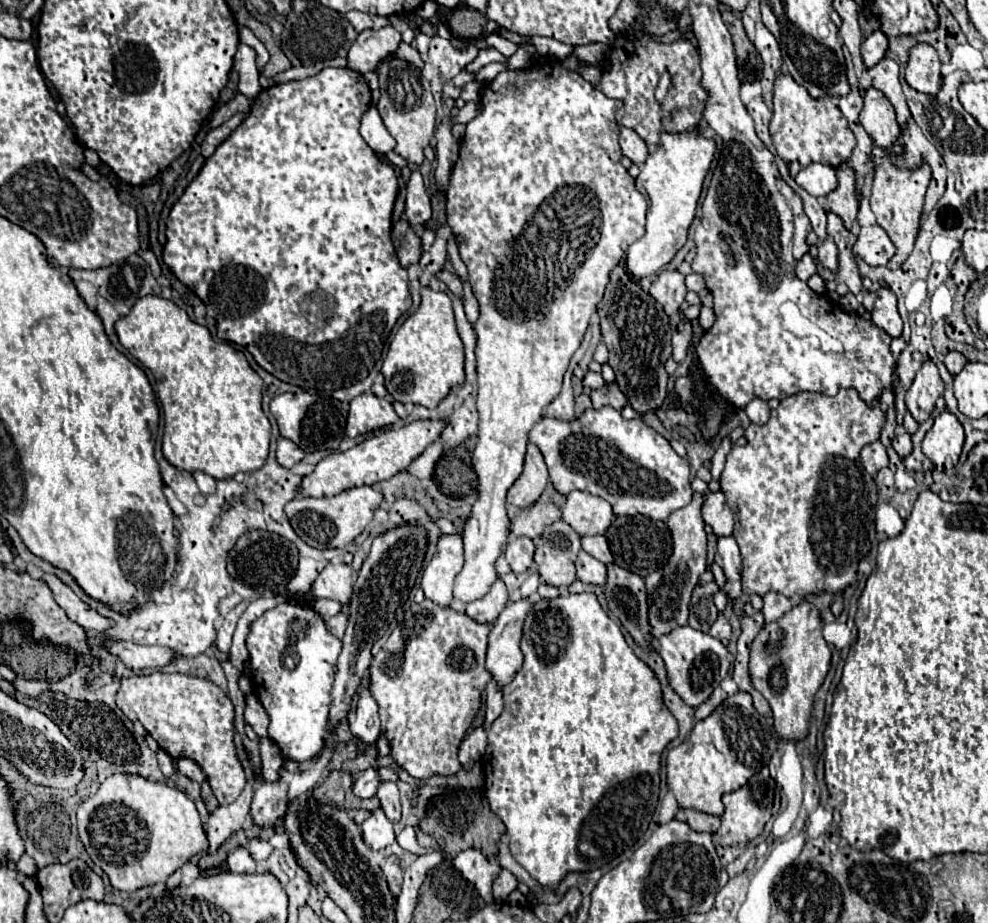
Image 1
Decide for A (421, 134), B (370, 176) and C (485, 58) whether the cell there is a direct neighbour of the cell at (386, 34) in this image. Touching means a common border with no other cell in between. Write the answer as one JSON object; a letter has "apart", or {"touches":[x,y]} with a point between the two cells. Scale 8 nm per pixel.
{"A":{"touches":[383,60]},"B":{"touches":[354,70]},"C":"apart"}

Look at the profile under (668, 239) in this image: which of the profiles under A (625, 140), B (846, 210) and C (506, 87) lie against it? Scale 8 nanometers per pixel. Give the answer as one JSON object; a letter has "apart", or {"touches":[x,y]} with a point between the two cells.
{"A":{"touches":[646,157]},"B":"apart","C":{"touches":[644,216]}}

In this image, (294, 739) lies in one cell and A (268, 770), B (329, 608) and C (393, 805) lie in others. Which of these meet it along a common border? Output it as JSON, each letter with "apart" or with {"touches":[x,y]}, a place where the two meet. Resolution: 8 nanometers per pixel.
{"A":{"touches":[278,747]},"B":{"touches":[317,614]},"C":"apart"}

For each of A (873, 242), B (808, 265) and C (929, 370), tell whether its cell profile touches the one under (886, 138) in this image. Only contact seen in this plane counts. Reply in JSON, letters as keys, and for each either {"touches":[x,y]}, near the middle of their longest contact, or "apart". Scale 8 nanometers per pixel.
{"A":"apart","B":"apart","C":"apart"}

